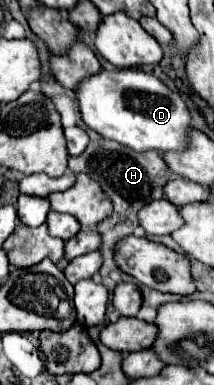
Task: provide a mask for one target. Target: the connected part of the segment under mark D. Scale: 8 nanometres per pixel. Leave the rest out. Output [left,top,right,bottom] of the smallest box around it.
[76,69,190,151]

